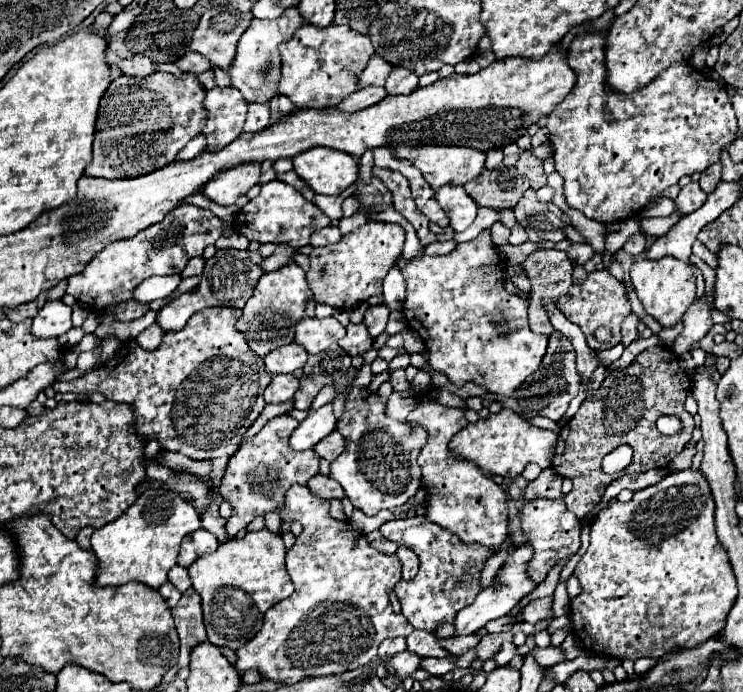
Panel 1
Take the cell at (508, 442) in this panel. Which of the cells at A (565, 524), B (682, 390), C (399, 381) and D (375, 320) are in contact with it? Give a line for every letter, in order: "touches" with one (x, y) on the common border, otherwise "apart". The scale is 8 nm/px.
A: apart
B: touches (554, 448)
C: apart
D: apart

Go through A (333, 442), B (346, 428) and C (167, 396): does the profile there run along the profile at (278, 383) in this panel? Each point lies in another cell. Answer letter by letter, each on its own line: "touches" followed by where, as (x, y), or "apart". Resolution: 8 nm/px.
A: apart
B: apart
C: touches (265, 389)

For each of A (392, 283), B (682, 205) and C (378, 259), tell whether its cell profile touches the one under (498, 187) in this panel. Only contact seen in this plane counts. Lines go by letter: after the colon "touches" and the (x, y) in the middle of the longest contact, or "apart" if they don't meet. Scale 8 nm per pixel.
A: apart
B: apart
C: apart

